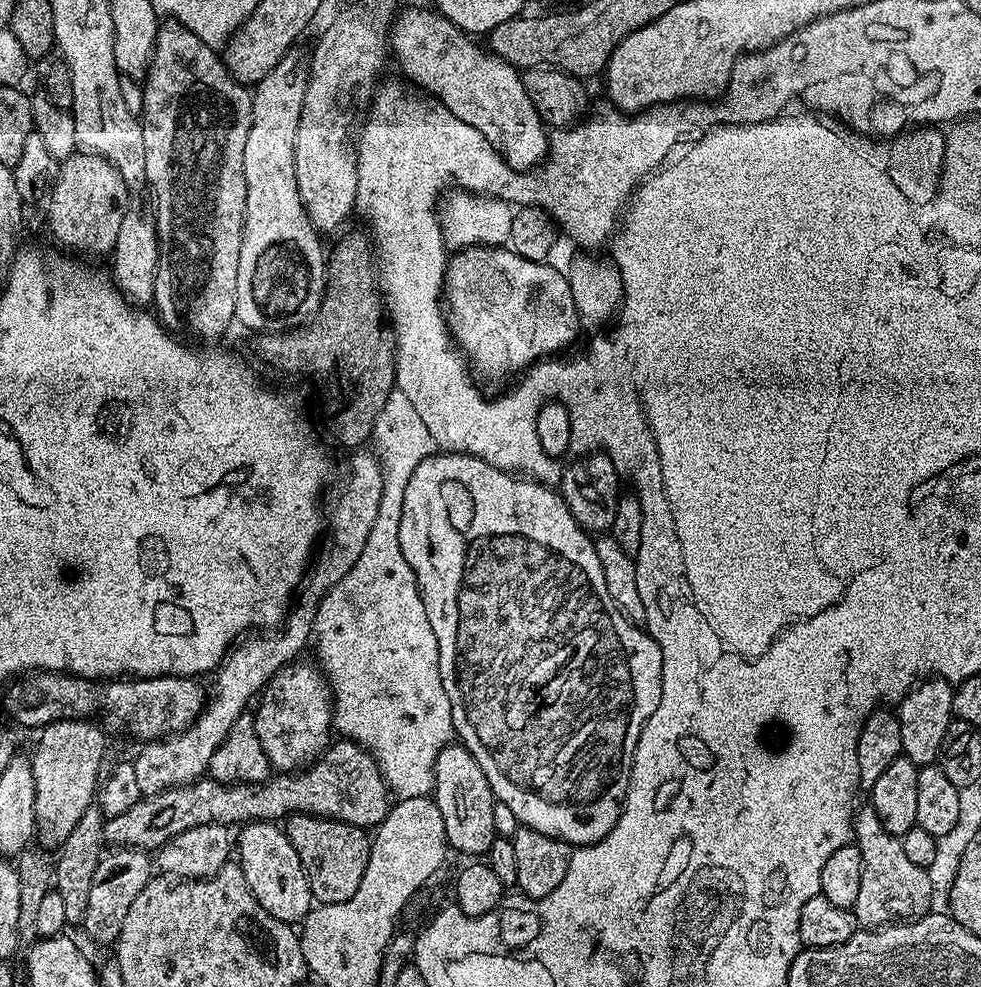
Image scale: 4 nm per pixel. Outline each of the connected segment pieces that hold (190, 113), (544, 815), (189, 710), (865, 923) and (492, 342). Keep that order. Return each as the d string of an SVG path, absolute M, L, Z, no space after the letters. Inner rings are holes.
M168 22L156 33L156 45L152 51L152 61L142 80L144 90L144 110L140 120L142 142L146 142L146 188L152 191L152 211L150 216L155 221L157 242L160 243L156 277L153 284L154 312L167 331L173 334L189 332L200 340L216 340L228 327L233 327L236 314L236 295L238 294L238 250L242 244L244 214L246 212L246 170L244 154L246 134L250 132L252 121L252 92L245 85L239 84L224 67L223 59L217 51L199 40L177 22Z
M448 452L447 454L437 454L426 458L414 474L410 474L410 482L406 485L406 498L402 498L402 526L398 526L398 542L402 542L402 554L406 557L406 562L410 562L410 570L414 570L418 590L422 594L422 606L426 606L426 618L430 618L430 630L434 630L434 638L438 638L438 666L442 674L442 686L446 690L446 698L450 698L450 710L452 711L453 730L458 737L459 743L464 745L470 754L474 754L474 762L482 766L482 774L486 774L486 782L490 782L490 790L499 803L510 806L514 814L517 825L538 830L538 834L546 834L550 838L558 838L573 846L581 844L593 844L610 830L618 822L618 818L624 812L624 799L628 793L628 779L632 773L632 759L634 750L638 746L638 738L642 734L644 724L654 714L658 702L662 698L662 650L658 642L649 636L641 625L632 624L613 602L610 593L606 590L606 581L603 578L602 564L598 562L598 554L595 553L593 537L580 528L578 522L571 516L566 502L563 500L559 491L548 484L538 484L534 480L529 480L520 474L503 472L494 466L490 466L479 456L463 456L461 452Z
M33 672L13 679L4 692L4 708L18 724L39 730L55 721L99 718L105 729L124 732L129 728L139 742L175 736L200 716L208 696L201 681L186 676L116 678L103 682L69 676L66 672Z
M870 806L855 813L852 834L857 850L862 854L862 878L858 889L858 902L852 911L861 929L883 928L890 924L911 922L927 916L932 904L932 880L923 868L909 862L902 851L900 837L892 836L882 820Z
M492 246L489 252L468 252L468 256L460 256L460 260L452 264L452 276L448 276L448 288L443 292L452 338L460 337L476 366L484 371L483 376L493 379L527 363L532 356L568 343L574 332L574 318L570 318L568 324L562 324L562 298L560 302L548 298L548 294L552 294L548 282L554 282L554 266L548 262L528 260L507 247L500 247ZM510 330L514 331L514 345L509 340L512 336Z

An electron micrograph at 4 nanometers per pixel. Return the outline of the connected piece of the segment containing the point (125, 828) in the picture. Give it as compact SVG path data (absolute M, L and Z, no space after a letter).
M353 740L337 741L307 768L269 775L261 784L220 784L211 778L201 778L181 788L168 788L156 796L143 797L126 814L113 816L105 823L104 839L111 843L113 840L116 848L138 848L152 854L167 840L182 834L182 830L194 830L194 826L280 822L297 814L324 816L365 830L375 829L388 813L389 787L367 749Z

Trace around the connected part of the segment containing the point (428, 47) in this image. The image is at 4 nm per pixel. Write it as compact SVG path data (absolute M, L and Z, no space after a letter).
M410 8L395 17L390 29L390 52L394 60L396 56L401 70L418 87L425 88L429 97L435 98L448 108L454 118L466 122L466 126L474 126L474 130L478 130L478 134L482 134L482 138L490 142L500 159L515 172L524 174L535 169L547 157L549 137L544 136L546 125L534 110L534 102L530 102L526 94L526 86L516 65L508 64L491 50L483 47L480 49L471 35L456 28L451 21L435 11L423 12L420 8Z

